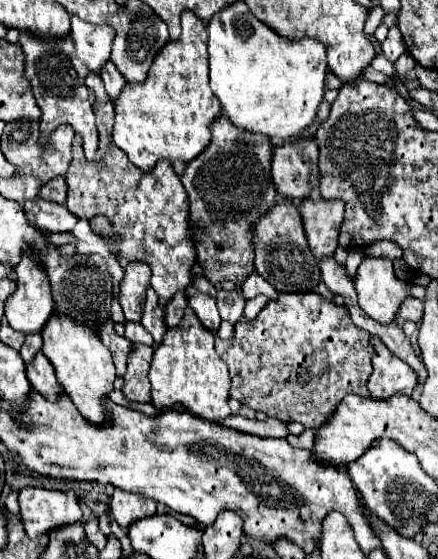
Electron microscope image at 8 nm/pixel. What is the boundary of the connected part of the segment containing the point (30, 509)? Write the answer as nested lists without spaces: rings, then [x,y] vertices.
[[[23,488],[19,492],[19,508],[21,522],[29,538],[81,520],[79,500],[71,490],[59,492],[45,488]]]

